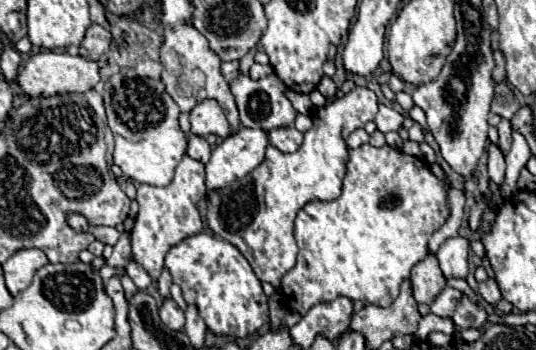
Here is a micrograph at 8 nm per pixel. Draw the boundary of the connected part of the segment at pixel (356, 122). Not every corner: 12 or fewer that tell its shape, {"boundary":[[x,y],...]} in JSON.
{"boundary":[[366,86],[312,112],[302,146],[266,148],[208,196],[208,226],[262,282],[296,264],[294,218],[336,200]]}

